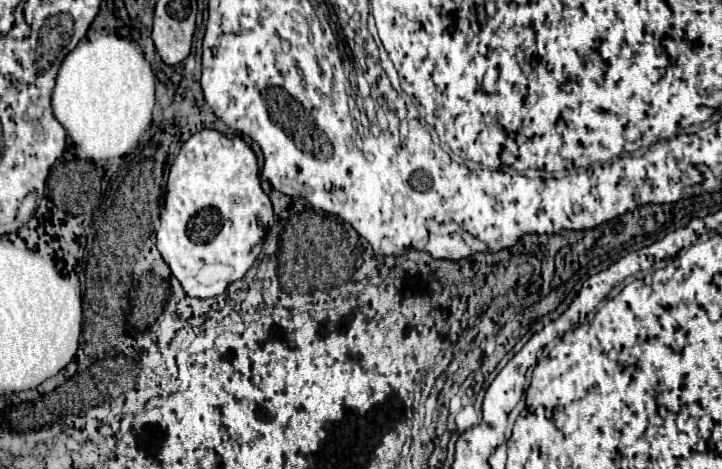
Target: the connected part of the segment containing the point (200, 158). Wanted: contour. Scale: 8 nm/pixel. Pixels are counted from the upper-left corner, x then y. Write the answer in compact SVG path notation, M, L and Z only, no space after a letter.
M211 128L193 134L181 146L181 152L171 166L161 226L157 230L157 248L183 290L195 298L209 298L219 296L231 282L241 280L257 260L271 224L273 206L261 188L259 164L251 146L241 136L225 136Z

